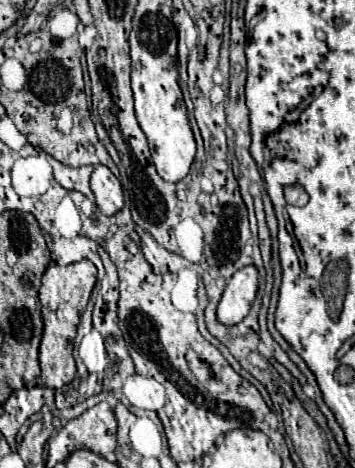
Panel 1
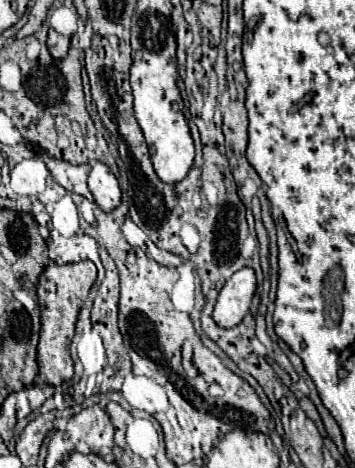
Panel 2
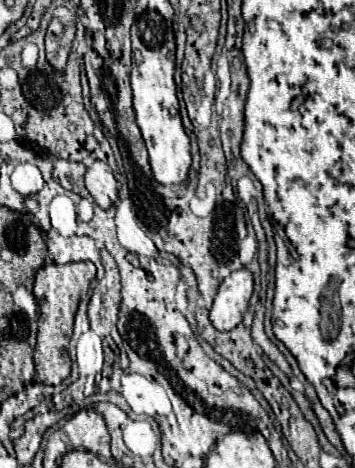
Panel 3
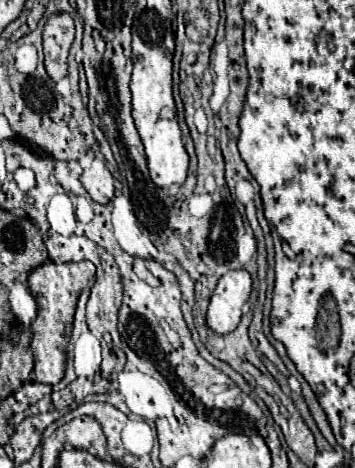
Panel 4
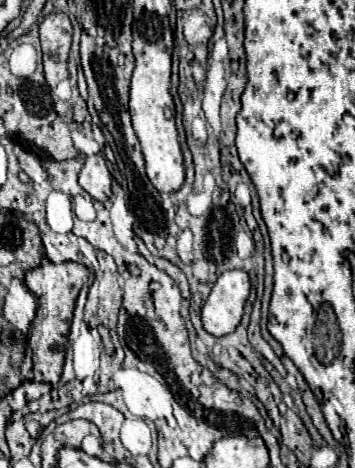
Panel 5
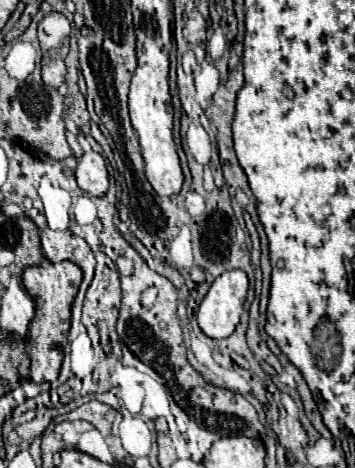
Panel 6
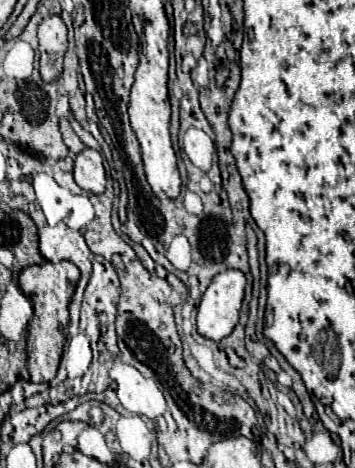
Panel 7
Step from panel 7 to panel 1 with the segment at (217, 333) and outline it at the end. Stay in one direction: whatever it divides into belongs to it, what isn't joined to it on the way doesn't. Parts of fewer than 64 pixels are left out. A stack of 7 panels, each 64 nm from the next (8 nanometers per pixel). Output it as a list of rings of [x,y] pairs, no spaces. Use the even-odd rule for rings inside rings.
[[[244,266],[228,280],[222,300],[218,304],[218,320],[226,326],[234,326],[246,318],[258,292],[258,270],[256,266]]]

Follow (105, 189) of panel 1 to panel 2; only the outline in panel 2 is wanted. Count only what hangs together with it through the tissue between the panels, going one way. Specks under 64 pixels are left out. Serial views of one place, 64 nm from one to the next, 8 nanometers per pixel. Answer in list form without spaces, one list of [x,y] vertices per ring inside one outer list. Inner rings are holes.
[[[102,162],[92,164],[92,172],[88,176],[88,188],[96,200],[96,204],[104,212],[112,212],[116,206],[120,206],[122,190],[116,180],[116,176],[110,172],[110,168]]]

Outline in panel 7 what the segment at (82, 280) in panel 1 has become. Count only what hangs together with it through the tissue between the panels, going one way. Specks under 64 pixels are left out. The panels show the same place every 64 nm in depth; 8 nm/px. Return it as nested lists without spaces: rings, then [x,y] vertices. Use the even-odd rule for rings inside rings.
[[[68,260],[44,262],[28,266],[20,272],[18,284],[22,292],[32,300],[34,316],[28,324],[28,372],[32,382],[50,382],[56,376],[62,348],[68,336],[68,304],[80,280],[80,270]]]

